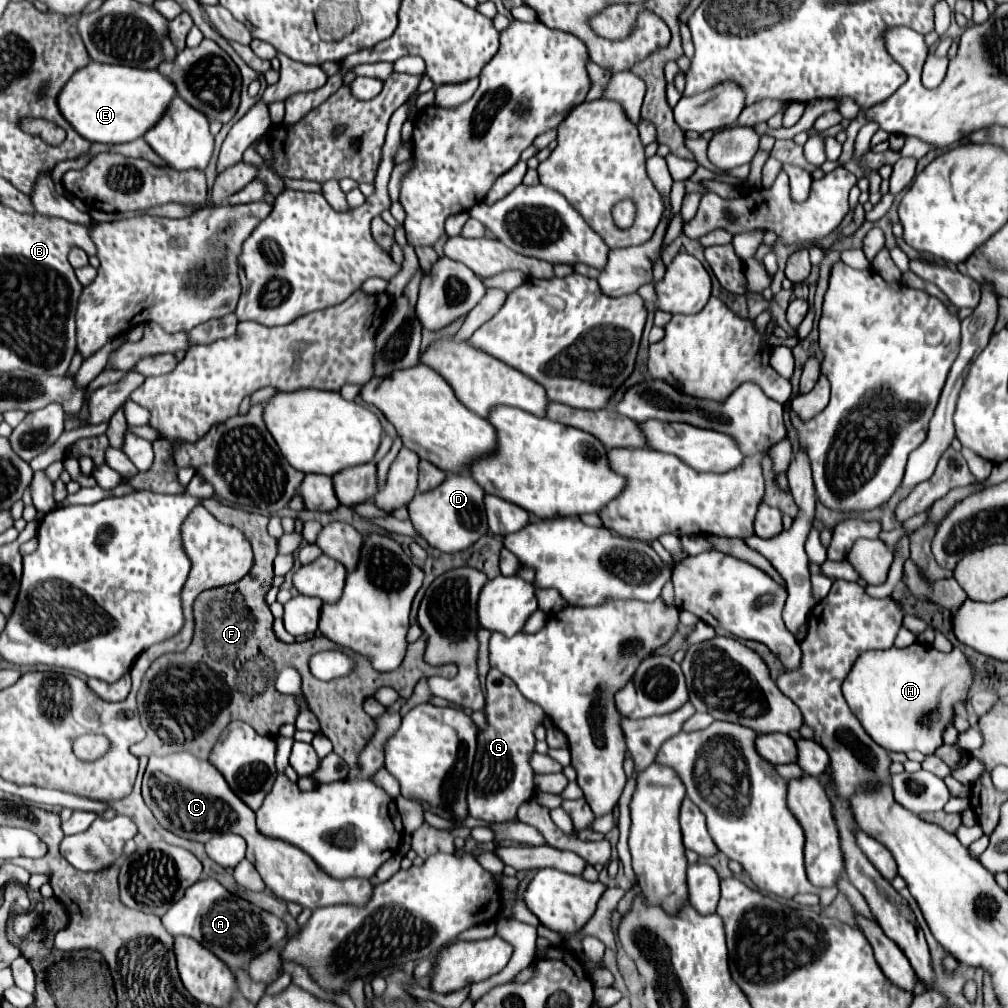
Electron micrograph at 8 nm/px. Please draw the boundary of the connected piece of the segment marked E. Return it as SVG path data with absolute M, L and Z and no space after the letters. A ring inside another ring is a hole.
M92 61L64 85L58 105L68 123L90 143L128 143L144 137L168 111L176 97L174 83L158 69L132 69Z

